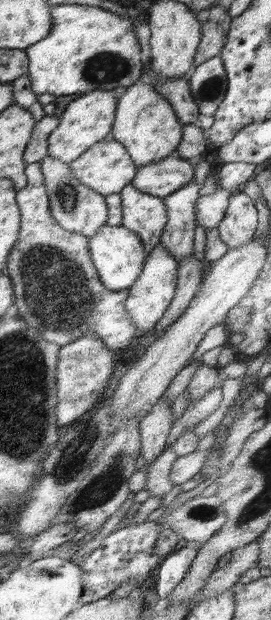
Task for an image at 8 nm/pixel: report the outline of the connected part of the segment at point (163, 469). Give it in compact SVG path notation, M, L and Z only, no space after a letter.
M169 446L155 461L151 461L151 465L147 465L146 489L151 496L163 497L173 489L174 483L169 481L169 475L177 459L178 456Z

